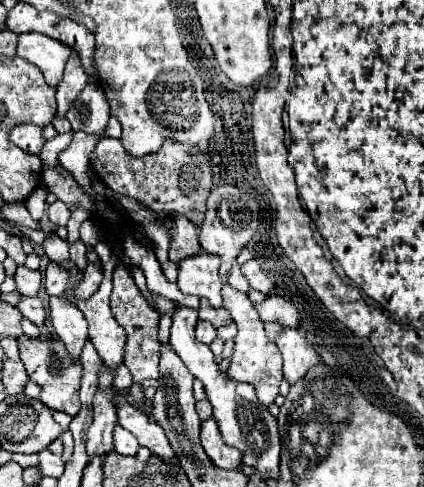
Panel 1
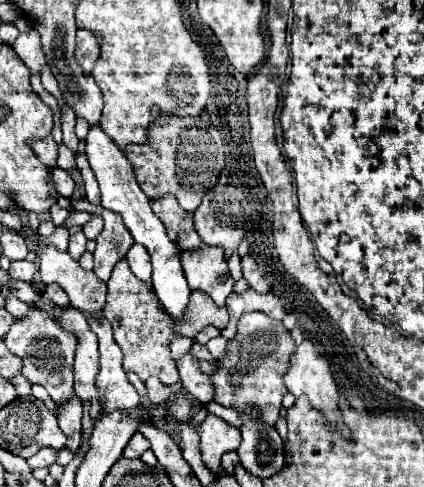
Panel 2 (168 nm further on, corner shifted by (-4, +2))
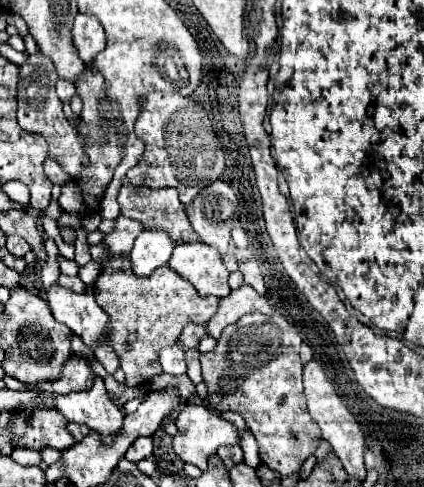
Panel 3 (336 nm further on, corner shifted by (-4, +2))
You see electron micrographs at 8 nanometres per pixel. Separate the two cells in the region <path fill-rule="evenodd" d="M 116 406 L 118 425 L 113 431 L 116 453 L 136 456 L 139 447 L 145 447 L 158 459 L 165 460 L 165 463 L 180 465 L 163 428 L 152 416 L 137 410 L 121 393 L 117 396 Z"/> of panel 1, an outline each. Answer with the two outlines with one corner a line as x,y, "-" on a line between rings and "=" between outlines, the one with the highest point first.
121,393
116,399
118,425
131,432
140,447
148,448
152,455
165,463
180,465
173,448
170,447
163,428
152,416
132,406
=
116,425
113,431
114,451
123,456
136,456
140,444
131,432
125,431
121,425

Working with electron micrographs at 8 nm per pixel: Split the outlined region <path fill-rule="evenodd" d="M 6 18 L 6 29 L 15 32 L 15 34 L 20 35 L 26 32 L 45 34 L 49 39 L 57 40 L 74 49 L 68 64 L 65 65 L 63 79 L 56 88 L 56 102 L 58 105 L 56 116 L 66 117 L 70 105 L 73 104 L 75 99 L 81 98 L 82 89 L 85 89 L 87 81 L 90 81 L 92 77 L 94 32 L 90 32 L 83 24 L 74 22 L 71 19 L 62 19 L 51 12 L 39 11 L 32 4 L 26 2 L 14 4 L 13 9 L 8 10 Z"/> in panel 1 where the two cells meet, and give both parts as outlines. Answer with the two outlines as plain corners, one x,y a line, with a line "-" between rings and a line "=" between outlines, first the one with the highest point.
26,2
14,4
13,9
8,10
6,18
6,29
15,34
45,34
49,39
73,48
80,54
87,75
92,77
94,32
90,32
83,24
71,19
62,19
51,12
39,11
=
74,50
68,64
65,65
63,79
56,88
57,117
66,117
70,105
75,99
81,98
82,89
85,89
90,79
83,67
80,54

